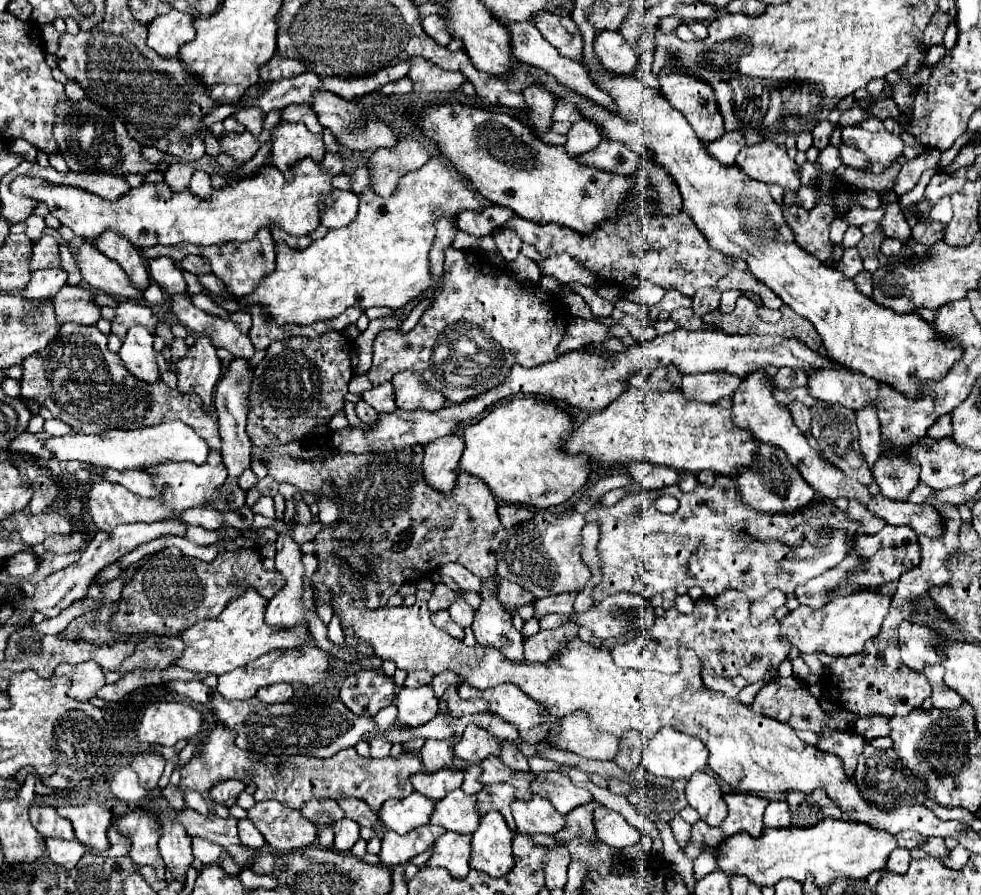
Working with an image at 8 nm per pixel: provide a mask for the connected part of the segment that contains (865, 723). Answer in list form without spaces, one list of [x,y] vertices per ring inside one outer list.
[[[866,715],[856,721],[854,727],[856,733],[860,733],[866,741],[874,737],[888,737],[890,735],[890,717],[888,715]]]

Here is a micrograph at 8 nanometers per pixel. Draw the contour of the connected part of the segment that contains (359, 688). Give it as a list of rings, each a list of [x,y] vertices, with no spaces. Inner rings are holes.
[[[362,669],[346,677],[340,687],[340,701],[356,715],[374,717],[396,697],[396,685],[380,669]]]

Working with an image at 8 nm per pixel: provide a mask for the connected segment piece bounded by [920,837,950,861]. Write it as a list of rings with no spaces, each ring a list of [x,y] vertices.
[[[934,837],[934,839],[932,839],[932,849],[930,849],[930,843],[928,843],[928,849],[926,849],[926,845],[924,845],[924,843],[920,845],[920,849],[922,849],[922,851],[926,851],[928,855],[932,855],[932,857],[940,859],[940,861],[944,861],[944,859],[950,855],[950,849],[946,847],[944,839],[938,839],[938,837]]]

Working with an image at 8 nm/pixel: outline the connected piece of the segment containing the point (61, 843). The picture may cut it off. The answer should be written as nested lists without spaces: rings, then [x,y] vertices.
[[[46,839],[46,851],[48,851],[48,857],[56,865],[62,865],[66,869],[74,869],[76,863],[80,861],[80,857],[86,853],[84,845],[80,845],[80,841],[76,841],[76,839],[72,839],[72,841]]]

